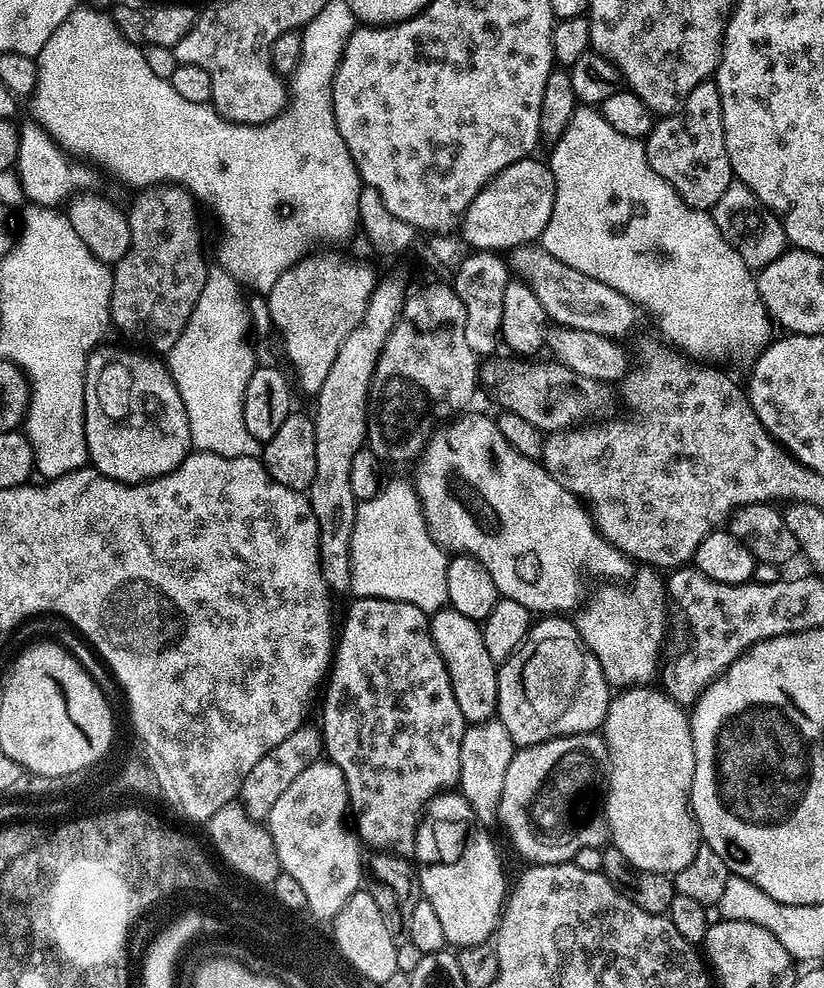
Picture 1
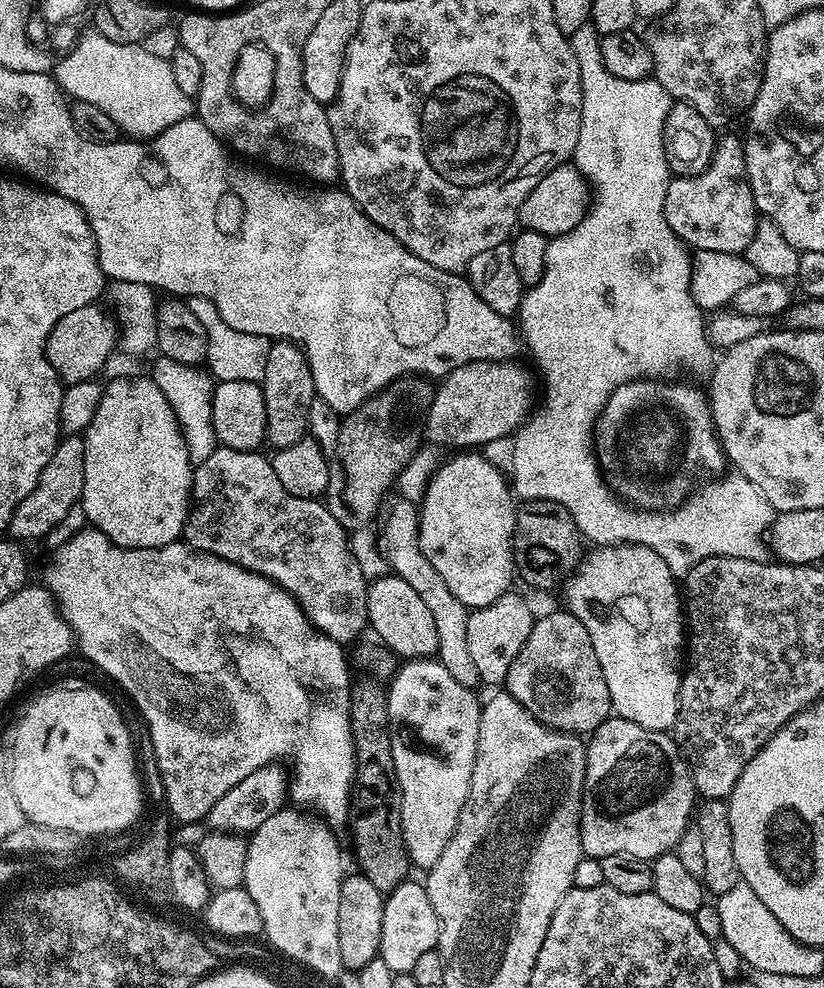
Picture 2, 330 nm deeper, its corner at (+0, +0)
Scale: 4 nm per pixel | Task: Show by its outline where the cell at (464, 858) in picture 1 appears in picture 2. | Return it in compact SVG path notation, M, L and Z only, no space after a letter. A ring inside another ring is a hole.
M436 658L409 660L401 663L391 677L390 683L392 683L392 685L387 685L386 688L388 698L388 731L392 734L394 770L396 771L398 782L400 783L400 829L402 830L404 849L408 852L409 861L411 861L415 867L417 864L421 870L427 870L434 867L438 862L438 858L442 858L442 852L446 850L446 844L450 842L450 838L458 826L458 818L462 814L462 806L468 797L470 782L474 774L474 762L478 754L478 726L480 725L482 700L481 697L478 698L475 696L477 693L473 691L473 689L462 686L462 682L458 682L458 678L451 676L450 670L446 670L446 666L442 666L439 659Z

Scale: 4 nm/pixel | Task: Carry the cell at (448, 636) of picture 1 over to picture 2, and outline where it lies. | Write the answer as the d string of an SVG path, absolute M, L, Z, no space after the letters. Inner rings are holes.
M385 574L375 577L368 586L368 623L376 631L375 639L389 648L393 656L409 660L426 660L436 656L438 629L422 597L405 580Z

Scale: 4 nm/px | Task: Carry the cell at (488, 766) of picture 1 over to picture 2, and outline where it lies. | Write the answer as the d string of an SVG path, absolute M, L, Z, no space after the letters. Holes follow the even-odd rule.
M402 494L389 495L386 500L386 507L382 512L382 519L379 521L380 532L376 536L376 549L380 552L380 557L384 559L385 565L390 569L391 575L402 578L410 585L420 597L422 602L426 602L426 607L434 618L434 627L438 629L438 650L436 656L446 670L450 670L450 675L458 678L462 686L475 689L480 684L478 669L470 655L470 649L466 643L466 622L470 609L454 594L450 594L450 586L442 582L442 574L430 566L430 558L422 554L420 545L420 518L418 508L413 501L405 499Z

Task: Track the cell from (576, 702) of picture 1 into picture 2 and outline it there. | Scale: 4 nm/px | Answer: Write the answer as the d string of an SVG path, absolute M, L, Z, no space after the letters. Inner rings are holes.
M567 610L559 611L533 623L530 638L510 665L503 687L548 728L591 734L613 715L610 690L606 678L602 678L602 666L598 666L598 654L594 654L586 626Z

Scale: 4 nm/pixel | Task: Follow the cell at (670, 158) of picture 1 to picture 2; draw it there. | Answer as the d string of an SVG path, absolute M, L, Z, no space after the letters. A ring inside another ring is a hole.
M721 135L716 141L710 166L706 166L702 174L669 179L664 213L666 222L670 222L670 230L674 230L689 249L744 254L754 238L758 213L746 174L743 139L739 135Z

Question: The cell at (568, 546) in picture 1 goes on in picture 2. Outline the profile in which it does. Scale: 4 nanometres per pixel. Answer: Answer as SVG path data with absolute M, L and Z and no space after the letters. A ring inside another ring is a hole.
M596 546L564 581L563 592L563 607L590 634L598 666L602 666L602 678L606 678L610 690L613 713L638 722L646 730L671 730L678 718L686 621L682 592L670 566L650 546Z

